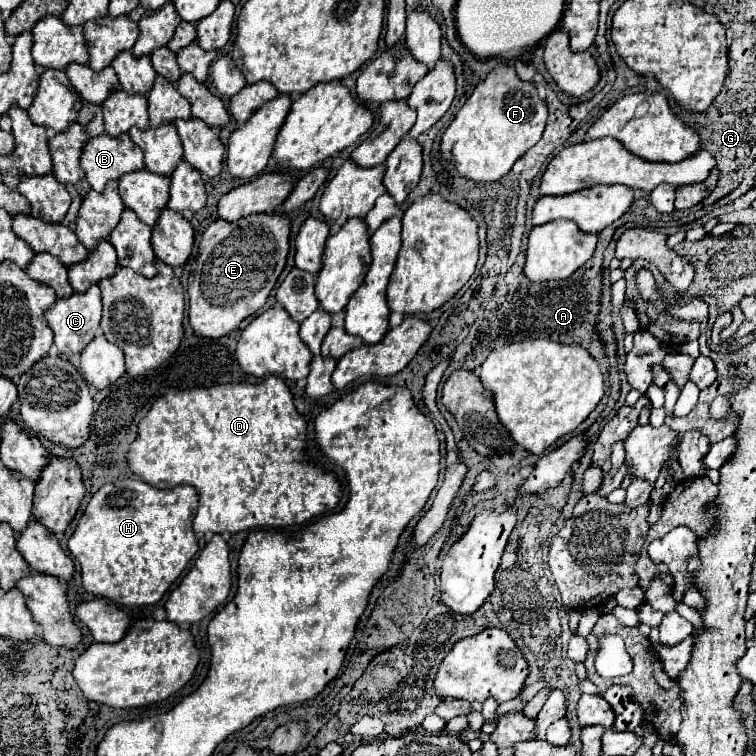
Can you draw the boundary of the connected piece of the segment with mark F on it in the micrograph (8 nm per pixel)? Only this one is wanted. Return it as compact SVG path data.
M498 64L482 80L440 140L440 154L452 162L462 178L474 182L494 182L502 178L512 164L532 148L546 124L546 102L538 98L536 86L516 76L514 66Z

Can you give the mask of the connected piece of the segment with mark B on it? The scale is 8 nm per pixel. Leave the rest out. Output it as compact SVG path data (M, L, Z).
M106 132L84 142L80 164L90 188L96 192L102 192L104 184L108 180L118 180L120 174L144 168L142 150L130 140L128 134L112 138Z

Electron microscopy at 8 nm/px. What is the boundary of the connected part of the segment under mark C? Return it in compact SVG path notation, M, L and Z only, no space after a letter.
M90 286L84 294L72 294L68 298L56 298L56 302L44 312L48 326L54 330L54 342L62 356L80 354L84 346L98 334L102 316L102 302L100 302L100 288Z

